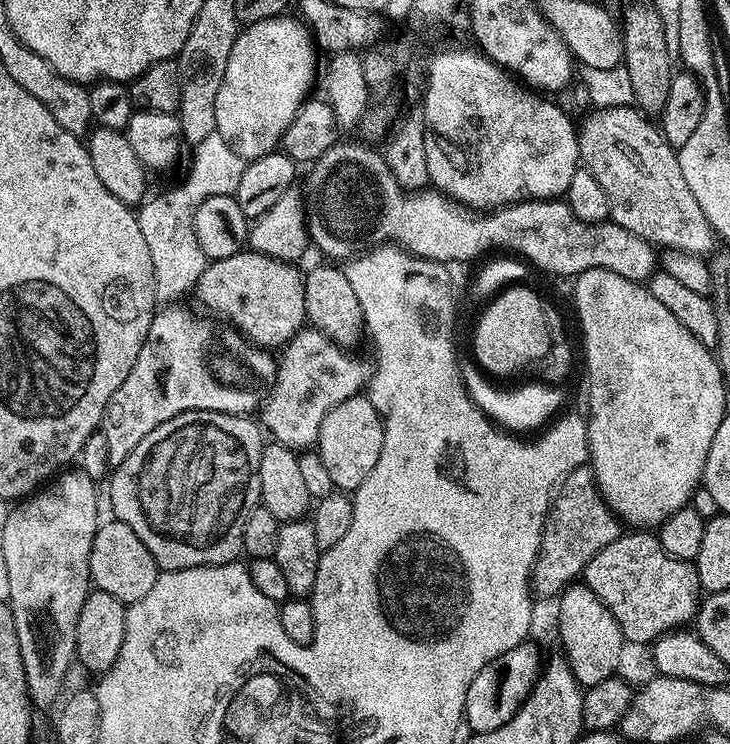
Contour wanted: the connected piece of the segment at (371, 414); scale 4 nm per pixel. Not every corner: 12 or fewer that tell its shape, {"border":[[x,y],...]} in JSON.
{"border":[[367,395],[322,418],[318,451],[333,489],[355,493],[382,454]]}

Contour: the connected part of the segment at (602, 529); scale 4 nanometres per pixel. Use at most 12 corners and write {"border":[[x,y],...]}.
{"border":[[592,469],[555,489],[531,587],[555,597],[622,525]]}

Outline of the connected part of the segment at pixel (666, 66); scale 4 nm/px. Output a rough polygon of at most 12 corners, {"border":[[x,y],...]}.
{"border":[[651,6],[622,18],[622,67],[635,107],[663,113],[670,34]]}

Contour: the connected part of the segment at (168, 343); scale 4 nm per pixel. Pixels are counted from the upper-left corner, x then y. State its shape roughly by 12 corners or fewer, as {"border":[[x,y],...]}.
{"border":[[161,307],[104,408],[109,465],[183,412],[261,407],[274,368]]}

